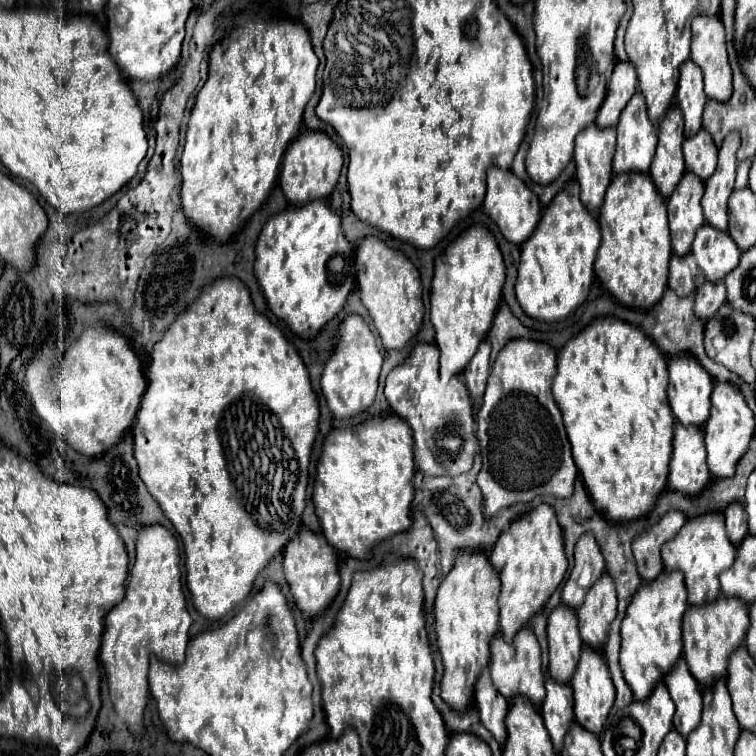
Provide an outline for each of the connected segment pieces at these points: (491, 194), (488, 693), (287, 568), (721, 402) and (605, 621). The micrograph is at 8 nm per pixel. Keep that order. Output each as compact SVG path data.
M491 167L487 171L487 195L485 195L485 213L497 223L503 237L515 245L521 245L529 233L537 227L537 221L541 219L541 203L537 195L511 171L501 167Z
M485 669L475 685L475 705L481 717L481 723L489 733L495 737L499 745L505 743L507 739L507 729L505 729L505 715L509 711L509 701L497 693L497 689L491 683L489 669Z
M301 529L299 535L291 539L283 551L283 571L289 589L293 587L293 599L297 607L309 617L321 615L339 593L341 579L337 571L337 551L325 541L321 533Z
M715 383L711 399L713 399L711 417L703 427L705 445L707 445L707 465L709 465L709 471L713 477L725 479L725 477L735 475L735 467L737 467L739 459L745 455L749 441L753 437L755 421L753 421L751 409L747 407L747 403L737 387L729 385L729 383Z
M605 573L593 589L589 589L585 603L577 609L579 633L585 645L601 651L605 647L609 625L617 615L617 597L613 579Z

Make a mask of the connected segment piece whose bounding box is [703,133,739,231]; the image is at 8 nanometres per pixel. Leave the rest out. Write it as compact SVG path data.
M729 133L719 149L719 165L715 173L709 177L709 181L705 183L705 197L703 197L705 221L721 231L727 231L727 219L729 219L727 201L735 185L737 149L739 149L739 135Z

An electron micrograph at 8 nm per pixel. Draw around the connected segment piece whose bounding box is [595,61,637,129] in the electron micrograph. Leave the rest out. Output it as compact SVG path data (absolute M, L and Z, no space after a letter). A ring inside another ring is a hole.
M619 61L613 69L613 75L609 79L609 87L607 87L607 95L605 101L599 109L599 115L595 119L597 125L605 127L615 127L619 121L621 111L625 109L625 105L629 103L629 99L633 97L633 93L637 91L637 73L635 67L627 61Z

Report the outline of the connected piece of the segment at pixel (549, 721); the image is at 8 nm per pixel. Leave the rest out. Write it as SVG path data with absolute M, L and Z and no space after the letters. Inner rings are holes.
M547 679L545 689L547 689L547 695L541 705L541 717L551 735L555 751L561 753L565 733L567 733L569 725L573 725L573 721L575 721L573 689L569 689L569 685L565 685L565 683L557 683L555 679Z

